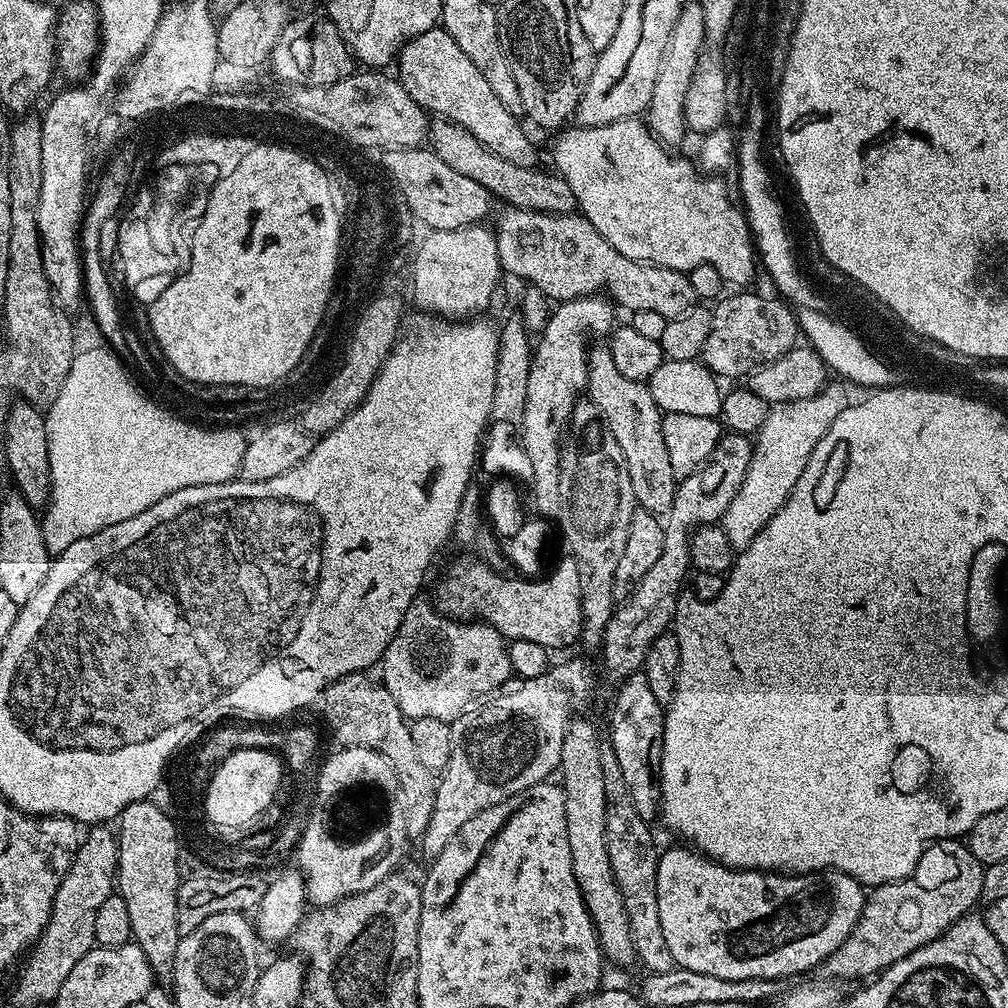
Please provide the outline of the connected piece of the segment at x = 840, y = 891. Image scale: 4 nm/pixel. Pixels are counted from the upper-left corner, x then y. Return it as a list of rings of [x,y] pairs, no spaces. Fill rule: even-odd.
[[[680,846],[684,848],[668,848],[660,852],[660,861],[658,862],[658,922],[662,925],[662,938],[666,938],[666,946],[670,949],[672,955],[672,963],[675,967],[685,968],[686,970],[694,970],[698,974],[714,974],[718,978],[762,978],[763,980],[775,980],[777,982],[783,981],[783,976],[796,976],[792,978],[800,978],[811,970],[819,969],[820,963],[824,961],[830,954],[834,954],[834,950],[838,950],[838,946],[842,946],[842,942],[846,942],[846,938],[850,938],[850,934],[854,930],[854,926],[858,922],[858,918],[864,909],[864,902],[866,899],[865,885],[859,884],[853,876],[845,872],[837,872],[835,870],[825,870],[822,872],[801,872],[799,874],[785,874],[782,872],[760,872],[756,868],[727,868],[725,864],[719,864],[716,860],[709,860],[702,852],[696,851],[691,846]]]

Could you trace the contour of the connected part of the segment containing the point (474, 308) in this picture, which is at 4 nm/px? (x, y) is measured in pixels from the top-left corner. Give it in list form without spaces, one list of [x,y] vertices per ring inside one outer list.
[[[483,223],[464,228],[429,231],[428,237],[415,249],[412,260],[412,292],[416,295],[417,309],[440,318],[455,321],[476,318],[487,309],[490,294],[501,276],[498,258],[497,233]]]

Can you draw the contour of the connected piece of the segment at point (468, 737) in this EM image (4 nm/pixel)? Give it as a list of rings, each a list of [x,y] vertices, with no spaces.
[[[568,660],[565,664],[555,664],[537,676],[508,679],[491,693],[490,698],[473,703],[471,708],[451,721],[450,762],[444,771],[439,773],[434,814],[430,818],[430,826],[426,826],[424,835],[418,840],[421,850],[428,858],[442,854],[450,838],[454,838],[462,825],[474,818],[474,814],[490,806],[498,806],[498,802],[530,786],[545,783],[551,777],[548,775],[551,772],[553,775],[559,769],[562,738],[566,738],[568,722],[574,716],[572,708],[582,707],[584,700],[591,698],[592,691],[596,688],[596,676],[584,660]]]

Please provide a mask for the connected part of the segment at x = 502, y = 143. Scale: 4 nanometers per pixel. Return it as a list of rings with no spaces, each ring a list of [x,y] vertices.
[[[443,26],[426,30],[424,34],[409,40],[398,53],[399,64],[398,79],[401,86],[425,113],[462,126],[474,134],[474,138],[478,138],[486,150],[498,154],[498,158],[506,162],[514,162],[523,168],[531,168],[537,163],[536,148],[531,138],[520,129],[521,117],[502,106],[498,94],[494,94],[486,78],[482,78],[478,66],[474,66],[474,62],[462,54],[458,42],[446,34]]]

